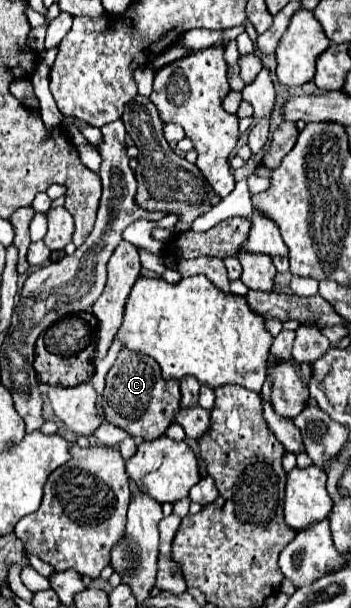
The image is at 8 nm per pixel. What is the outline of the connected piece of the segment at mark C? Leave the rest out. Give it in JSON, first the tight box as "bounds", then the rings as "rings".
{"bounds":[102,349,180,441],"rings":[[[122,349],[114,367],[106,375],[106,389],[102,395],[106,421],[124,429],[132,437],[152,441],[162,437],[174,423],[174,415],[180,409],[180,383],[176,379],[162,379],[160,367],[148,355]]]}

